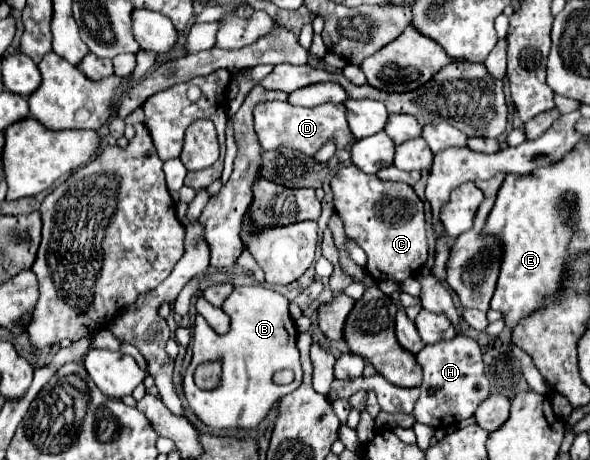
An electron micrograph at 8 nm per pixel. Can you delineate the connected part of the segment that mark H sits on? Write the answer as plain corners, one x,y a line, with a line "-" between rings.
455,335
453,339
423,347
415,359
423,369
423,381
419,385
421,395
413,409
415,421
433,429
447,429
461,419
473,417
479,403
487,399
489,379
485,377
485,363
475,339
467,335

